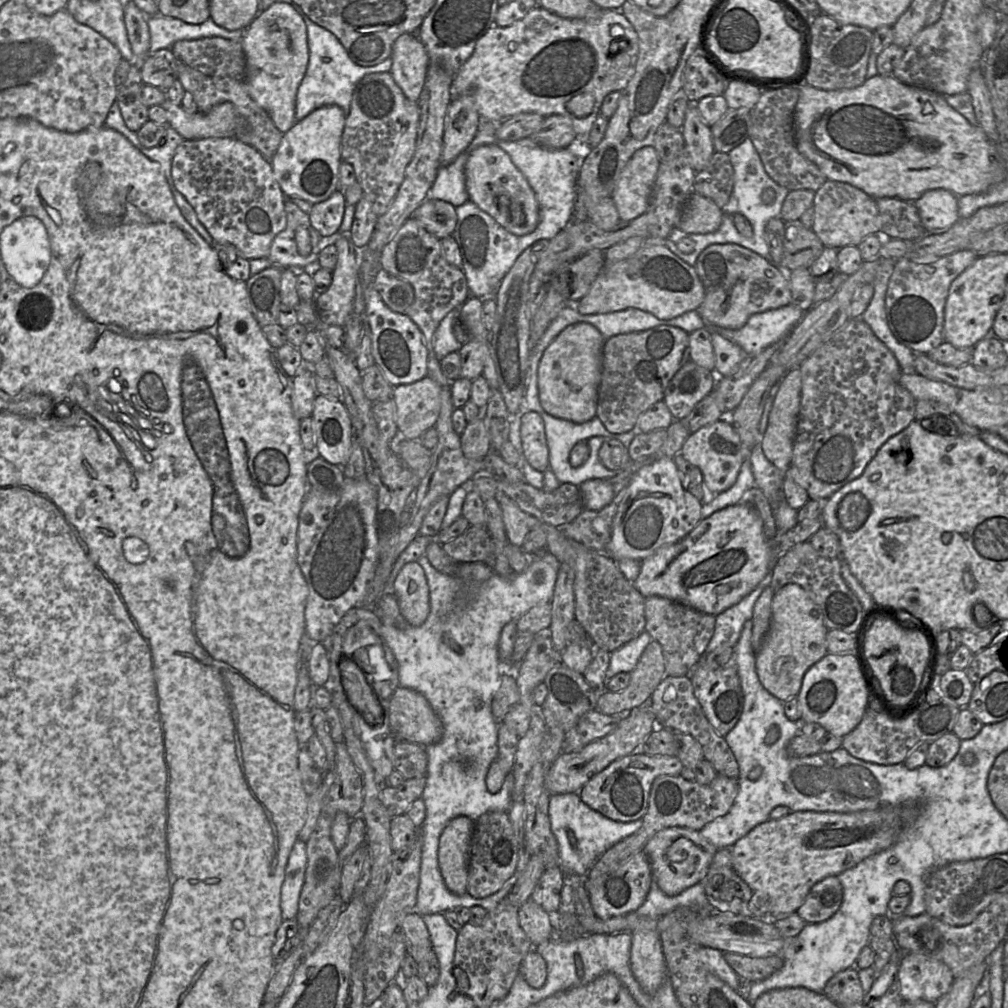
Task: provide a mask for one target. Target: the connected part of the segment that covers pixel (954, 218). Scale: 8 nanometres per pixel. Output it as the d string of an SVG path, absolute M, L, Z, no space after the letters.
M934 189L914 201L927 234L942 233L960 219L958 197L950 191Z

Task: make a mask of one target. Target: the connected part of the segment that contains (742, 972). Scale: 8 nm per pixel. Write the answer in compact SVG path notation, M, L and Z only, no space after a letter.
M731 952L723 953L724 959L732 970L745 983L754 983L770 977L784 964L779 956L754 958Z

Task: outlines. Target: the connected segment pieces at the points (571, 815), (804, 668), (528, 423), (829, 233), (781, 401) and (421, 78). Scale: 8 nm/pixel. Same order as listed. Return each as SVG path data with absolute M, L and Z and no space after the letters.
M579 793L551 795L548 814L551 831L558 843L560 867L566 875L576 874L584 878L606 851L643 825L642 819L633 822L611 820L587 806Z
M795 583L778 589L772 600L770 627L756 655L756 672L764 688L782 702L797 698L806 672L828 654L828 630L806 590Z
M535 411L521 416L520 437L524 456L532 468L539 472L549 469L549 449L542 417Z
M827 180L816 192L812 230L825 247L858 246L869 235L881 234L881 219L875 199L843 182Z
M799 368L789 370L780 381L767 429L761 440L766 458L781 472L790 465L799 419L802 379Z
M404 33L392 47L391 75L404 95L417 102L423 89L429 66L429 56L416 34Z

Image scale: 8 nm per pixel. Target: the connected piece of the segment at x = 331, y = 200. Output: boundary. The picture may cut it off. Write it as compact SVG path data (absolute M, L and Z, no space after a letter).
M337 189L328 199L312 205L309 213L311 225L322 236L333 235L339 231L345 206L343 192Z

